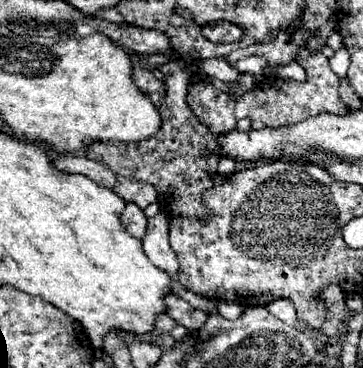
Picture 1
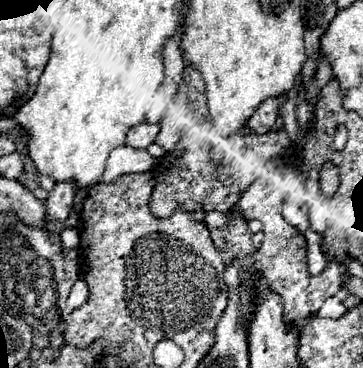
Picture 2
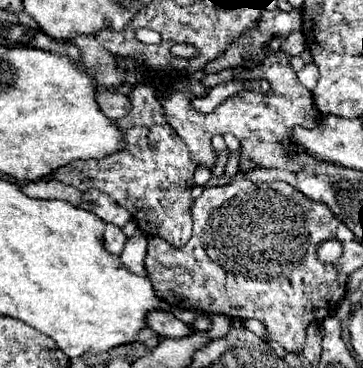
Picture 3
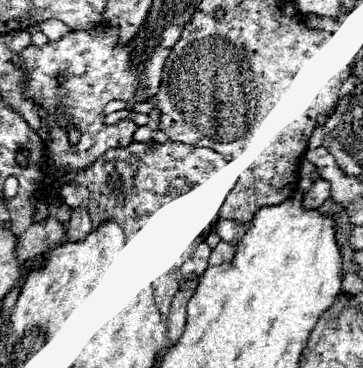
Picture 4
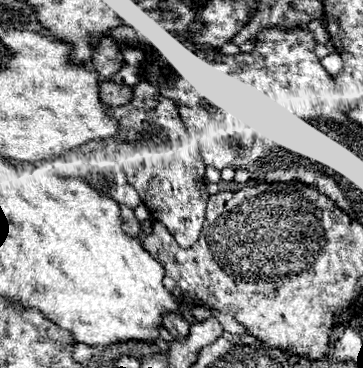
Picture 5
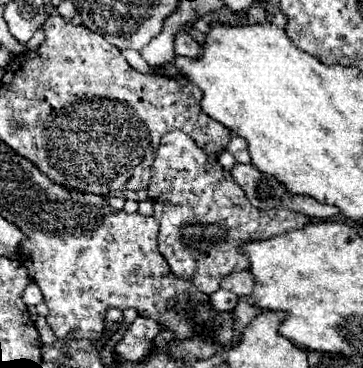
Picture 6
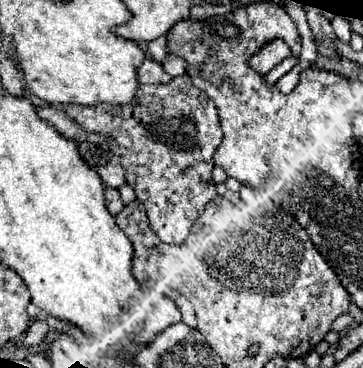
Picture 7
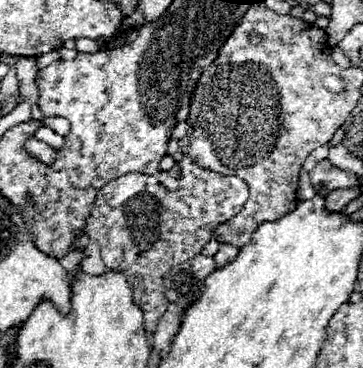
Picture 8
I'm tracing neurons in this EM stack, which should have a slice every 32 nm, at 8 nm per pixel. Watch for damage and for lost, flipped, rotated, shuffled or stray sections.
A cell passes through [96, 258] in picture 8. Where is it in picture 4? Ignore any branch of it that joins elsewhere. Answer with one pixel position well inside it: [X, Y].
[81, 222]

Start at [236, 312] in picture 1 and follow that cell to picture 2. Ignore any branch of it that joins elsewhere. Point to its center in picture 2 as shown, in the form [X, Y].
[70, 239]

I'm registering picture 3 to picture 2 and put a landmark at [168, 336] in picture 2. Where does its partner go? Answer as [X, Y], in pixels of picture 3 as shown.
[310, 247]

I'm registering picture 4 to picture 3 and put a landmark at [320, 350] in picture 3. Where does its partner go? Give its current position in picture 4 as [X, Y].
[329, 16]

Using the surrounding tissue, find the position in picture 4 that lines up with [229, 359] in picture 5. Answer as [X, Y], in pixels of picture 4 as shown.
[350, 142]

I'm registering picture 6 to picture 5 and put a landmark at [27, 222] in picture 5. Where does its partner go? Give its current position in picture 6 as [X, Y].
[344, 147]

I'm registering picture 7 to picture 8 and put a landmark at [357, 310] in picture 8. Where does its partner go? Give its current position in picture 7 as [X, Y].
[20, 310]

